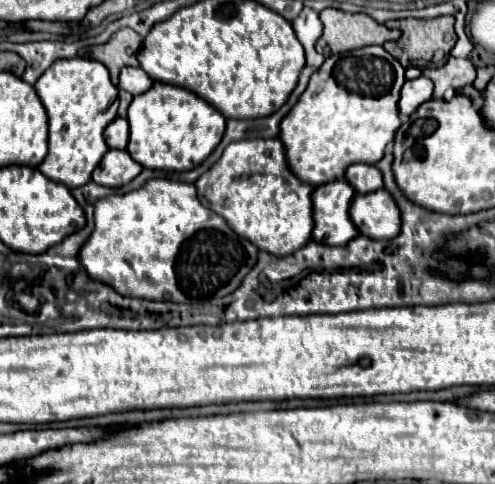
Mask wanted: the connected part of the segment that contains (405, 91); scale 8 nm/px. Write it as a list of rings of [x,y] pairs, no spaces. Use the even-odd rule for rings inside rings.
[[[420,76],[416,80],[406,80],[402,86],[402,98],[400,98],[400,116],[408,118],[412,112],[418,110],[420,104],[428,102],[432,98],[434,84],[426,76]]]

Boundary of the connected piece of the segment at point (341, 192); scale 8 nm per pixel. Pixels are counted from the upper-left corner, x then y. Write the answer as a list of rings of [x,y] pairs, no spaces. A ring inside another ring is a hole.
[[[346,180],[322,184],[314,190],[314,240],[330,246],[342,246],[358,236],[358,228],[350,218],[354,188]]]

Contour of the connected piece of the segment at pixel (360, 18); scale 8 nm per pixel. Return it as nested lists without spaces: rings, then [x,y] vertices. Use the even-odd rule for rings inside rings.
[[[326,8],[320,12],[320,20],[324,24],[324,34],[320,36],[316,50],[322,56],[370,44],[384,44],[388,40],[398,40],[400,36],[398,30],[390,30],[366,14],[348,14],[336,8]]]

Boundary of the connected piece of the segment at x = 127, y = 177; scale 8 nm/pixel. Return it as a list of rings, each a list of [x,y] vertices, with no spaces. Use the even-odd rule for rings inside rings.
[[[108,150],[102,158],[102,162],[92,172],[92,180],[100,186],[118,188],[134,180],[142,172],[142,166],[132,160],[132,156],[126,150]]]

